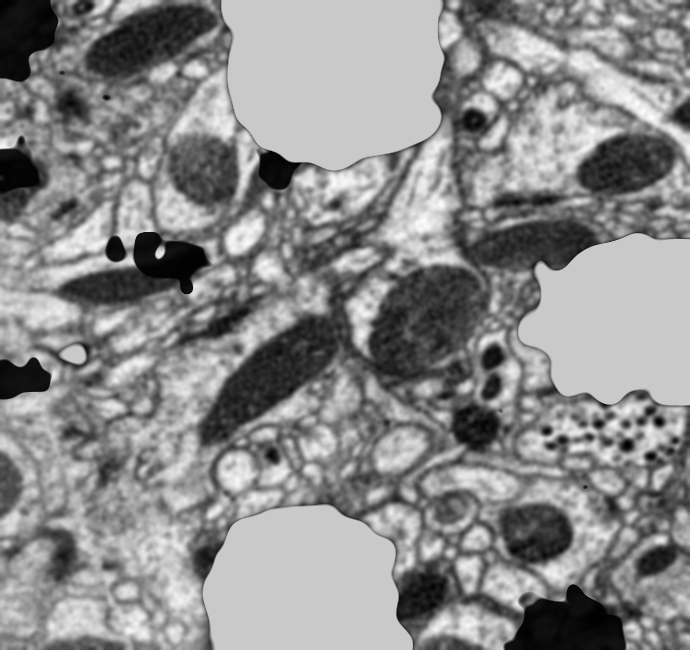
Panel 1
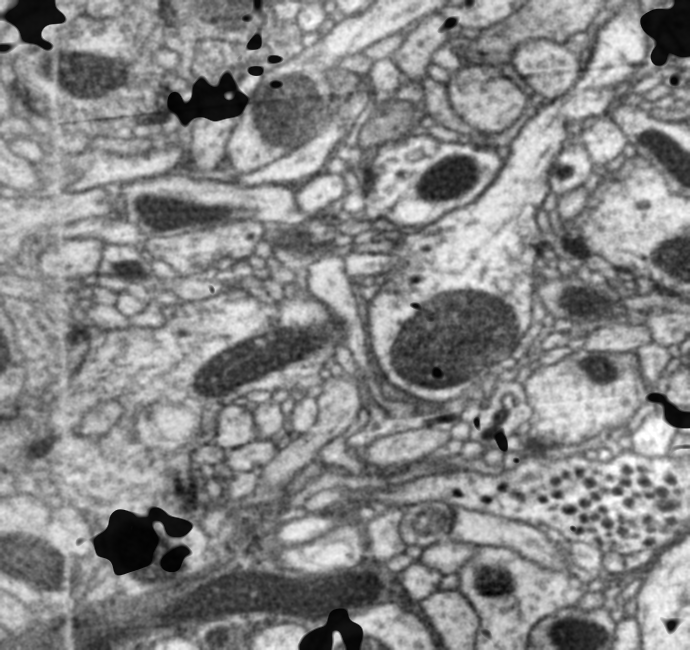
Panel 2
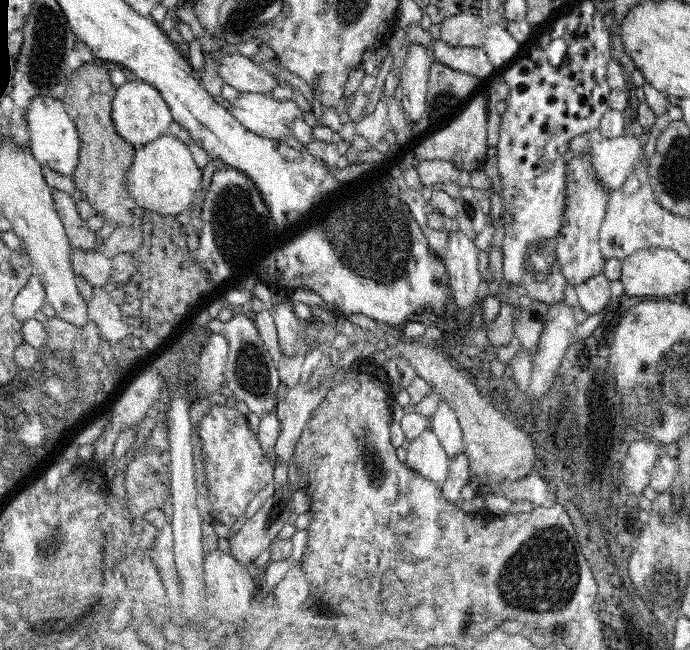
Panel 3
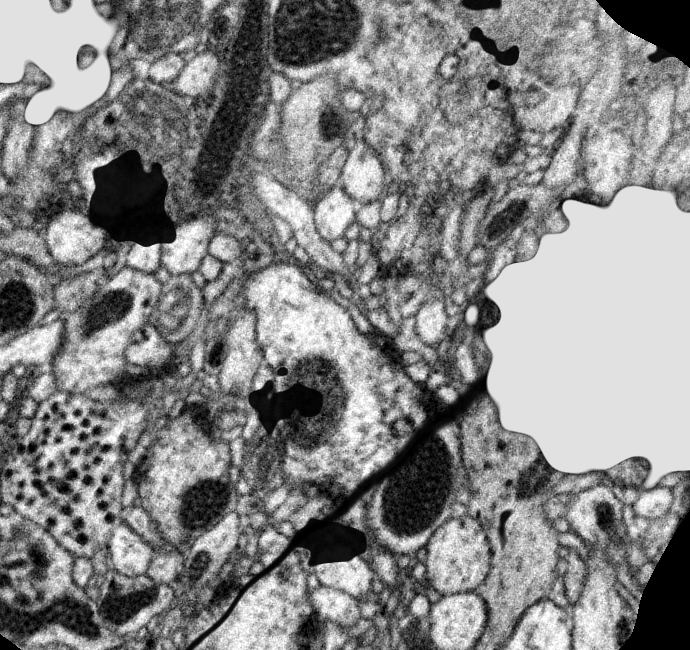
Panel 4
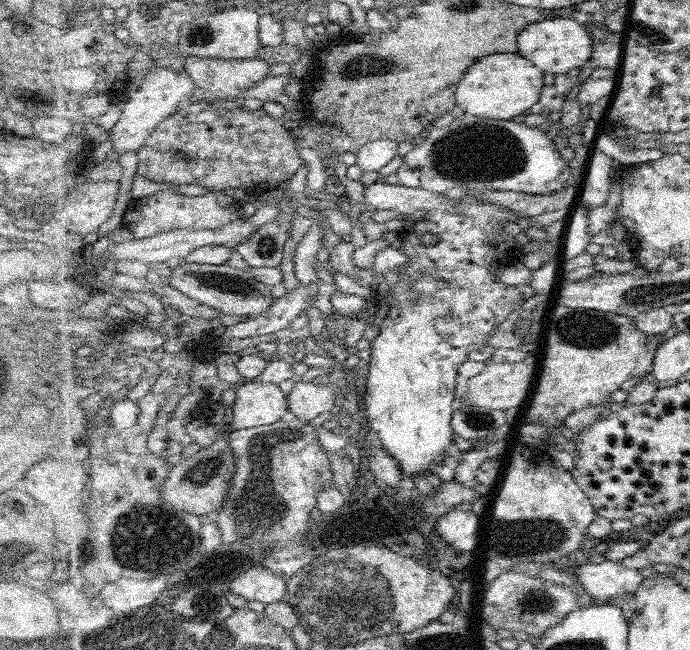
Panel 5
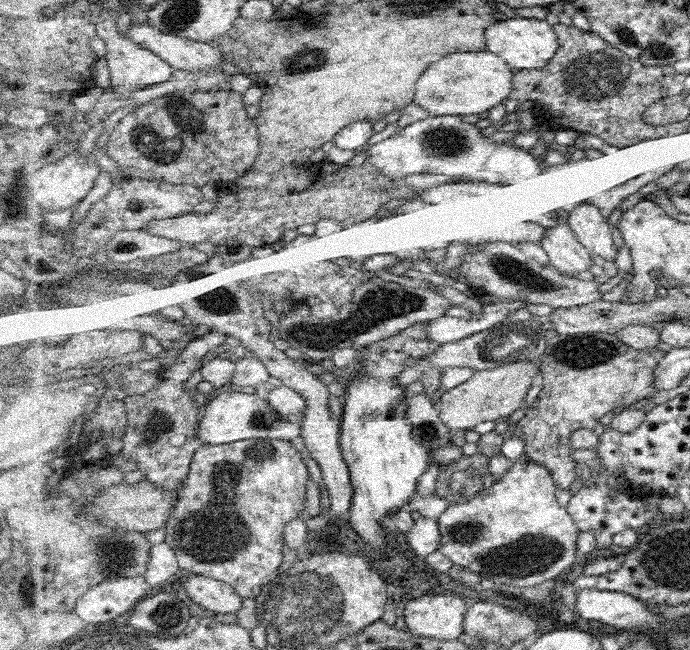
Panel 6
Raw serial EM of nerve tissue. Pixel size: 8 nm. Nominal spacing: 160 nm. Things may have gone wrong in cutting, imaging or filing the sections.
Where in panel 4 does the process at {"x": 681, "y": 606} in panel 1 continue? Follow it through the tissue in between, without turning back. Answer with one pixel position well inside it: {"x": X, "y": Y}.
{"x": 14, "y": 298}

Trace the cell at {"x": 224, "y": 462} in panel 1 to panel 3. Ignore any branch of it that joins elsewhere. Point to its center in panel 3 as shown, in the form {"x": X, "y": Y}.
{"x": 427, "y": 454}

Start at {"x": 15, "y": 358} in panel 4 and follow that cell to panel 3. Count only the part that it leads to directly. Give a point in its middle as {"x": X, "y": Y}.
{"x": 613, "y": 157}

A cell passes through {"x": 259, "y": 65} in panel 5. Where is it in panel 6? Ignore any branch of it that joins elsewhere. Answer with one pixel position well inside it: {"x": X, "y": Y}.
{"x": 187, "y": 55}

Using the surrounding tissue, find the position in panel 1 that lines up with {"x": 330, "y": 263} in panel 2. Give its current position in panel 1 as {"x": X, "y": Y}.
{"x": 286, "y": 288}

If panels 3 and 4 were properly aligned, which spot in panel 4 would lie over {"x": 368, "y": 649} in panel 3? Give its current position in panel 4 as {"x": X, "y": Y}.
{"x": 508, "y": 36}

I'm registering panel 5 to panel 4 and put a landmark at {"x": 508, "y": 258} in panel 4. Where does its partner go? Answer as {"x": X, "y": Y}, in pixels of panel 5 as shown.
{"x": 223, "y": 247}

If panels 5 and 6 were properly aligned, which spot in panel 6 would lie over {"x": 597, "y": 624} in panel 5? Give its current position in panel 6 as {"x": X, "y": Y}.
{"x": 573, "y": 645}

